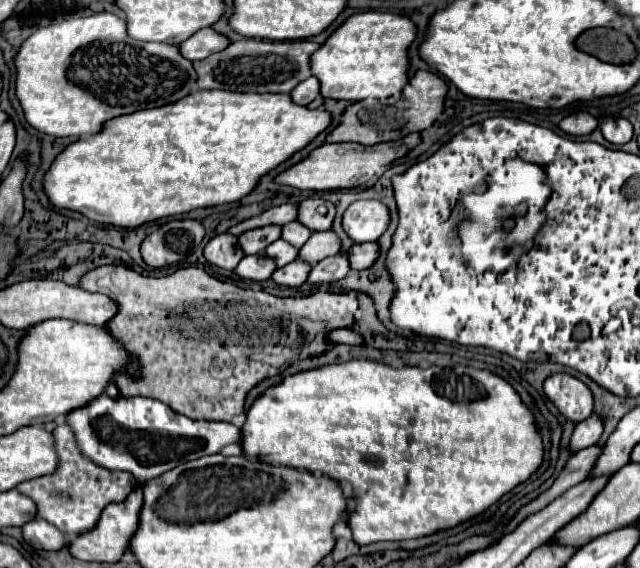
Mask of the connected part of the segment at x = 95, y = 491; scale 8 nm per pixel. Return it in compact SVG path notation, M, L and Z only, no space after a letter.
M59 424L53 434L55 434L57 454L59 454L57 472L51 476L41 476L41 478L23 482L17 486L17 490L29 496L37 504L39 518L57 526L63 534L67 534L67 538L79 538L81 534L93 530L93 524L97 522L105 506L113 502L121 502L131 494L131 490L135 488L135 478L129 472L105 470L103 466L89 462L89 458L85 458L81 450L77 450L77 442L69 426Z

